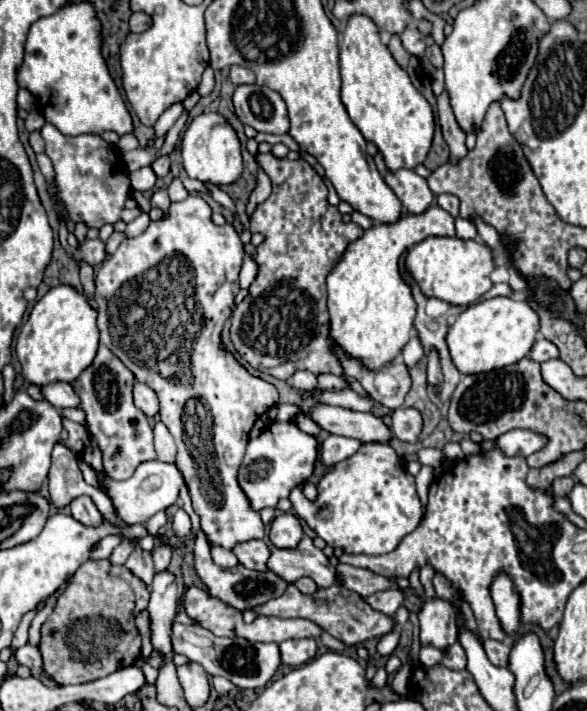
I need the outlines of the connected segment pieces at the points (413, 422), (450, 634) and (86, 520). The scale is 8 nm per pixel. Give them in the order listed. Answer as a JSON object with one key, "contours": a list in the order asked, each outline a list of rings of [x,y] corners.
{"contours":[[[[397,408],[393,412],[393,434],[399,438],[399,440],[405,440],[405,442],[417,442],[419,438],[419,432],[421,432],[421,414],[413,408]]],[[[425,600],[421,612],[419,612],[419,624],[421,624],[421,646],[435,646],[441,652],[445,652],[449,646],[453,646],[459,638],[457,632],[457,616],[447,600]]],[[[79,496],[77,500],[73,500],[71,512],[73,512],[73,518],[85,526],[97,528],[103,524],[103,516],[89,496]]]]}

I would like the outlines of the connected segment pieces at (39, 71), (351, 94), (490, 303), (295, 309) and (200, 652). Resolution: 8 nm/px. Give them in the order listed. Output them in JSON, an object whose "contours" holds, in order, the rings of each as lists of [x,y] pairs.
{"contours":[[[[67,4],[59,8],[55,14],[45,16],[37,20],[31,26],[27,44],[25,44],[25,62],[19,70],[19,86],[27,88],[35,96],[49,96],[43,98],[41,112],[47,122],[55,124],[61,132],[67,136],[79,136],[79,134],[99,134],[99,130],[113,130],[119,136],[133,134],[133,122],[131,114],[109,76],[107,64],[101,56],[101,38],[99,38],[99,22],[95,18],[95,10],[91,4]]],[[[351,16],[339,42],[341,66],[341,100],[353,124],[365,140],[373,142],[385,158],[389,172],[401,168],[415,170],[427,158],[431,148],[435,118],[429,102],[415,90],[407,72],[393,60],[387,46],[379,40],[377,26],[367,16]]],[[[499,296],[491,300],[481,300],[465,308],[447,332],[447,346],[451,360],[459,372],[483,374],[525,358],[537,338],[537,328],[539,316],[529,308],[525,300],[517,302]]],[[[271,152],[255,154],[255,160],[269,176],[273,192],[251,214],[251,232],[261,232],[265,242],[257,246],[255,260],[259,264],[259,274],[249,288],[249,296],[237,304],[231,316],[231,342],[245,362],[279,380],[291,378],[295,370],[311,370],[313,374],[333,372],[341,376],[343,368],[337,356],[329,350],[331,336],[325,306],[325,280],[345,254],[347,246],[363,236],[363,228],[353,222],[343,222],[339,210],[327,202],[327,186],[323,178],[305,160],[277,158]]],[[[175,622],[173,626],[173,650],[175,654],[185,654],[191,662],[201,664],[207,670],[207,674],[223,676],[243,690],[263,688],[273,678],[273,674],[281,664],[281,652],[277,644],[249,642],[237,636],[219,638],[201,626],[183,626],[179,622]]]]}

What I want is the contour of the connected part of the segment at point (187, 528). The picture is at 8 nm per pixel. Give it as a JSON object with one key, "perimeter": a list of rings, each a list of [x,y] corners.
{"perimeter":[[[179,508],[173,516],[173,534],[183,542],[191,536],[191,520],[183,508]]]}

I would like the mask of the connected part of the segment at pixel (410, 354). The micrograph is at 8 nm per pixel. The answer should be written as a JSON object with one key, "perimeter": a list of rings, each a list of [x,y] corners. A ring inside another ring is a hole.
{"perimeter":[[[411,338],[409,344],[403,348],[403,362],[413,368],[421,360],[421,344],[417,338]]]}

